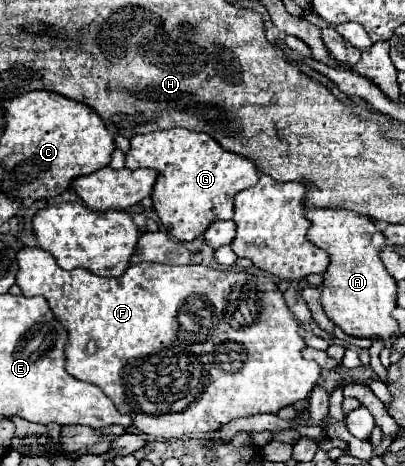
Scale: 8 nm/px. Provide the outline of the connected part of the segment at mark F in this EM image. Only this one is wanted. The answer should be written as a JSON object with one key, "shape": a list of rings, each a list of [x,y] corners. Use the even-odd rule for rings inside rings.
{"shape":[[[22,248],[16,254],[18,260],[18,274],[16,274],[16,284],[20,286],[24,296],[42,296],[46,298],[52,314],[60,318],[60,322],[66,326],[68,332],[68,342],[64,348],[66,354],[66,370],[70,376],[76,380],[84,380],[90,384],[96,384],[104,390],[108,398],[116,404],[116,408],[122,414],[128,414],[132,418],[132,426],[140,434],[150,434],[156,438],[190,438],[192,434],[206,434],[222,428],[230,420],[242,418],[242,416],[254,416],[254,414],[276,414],[280,408],[288,404],[296,404],[298,400],[306,400],[312,388],[316,386],[320,378],[320,366],[316,362],[304,360],[300,350],[306,346],[302,336],[298,334],[300,322],[294,318],[290,308],[284,302],[282,292],[278,286],[262,274],[248,274],[246,270],[212,270],[206,266],[168,266],[168,264],[154,264],[154,262],[140,262],[130,266],[120,278],[104,278],[96,276],[88,270],[76,268],[72,272],[62,270],[52,254],[48,254],[42,248]]]}

